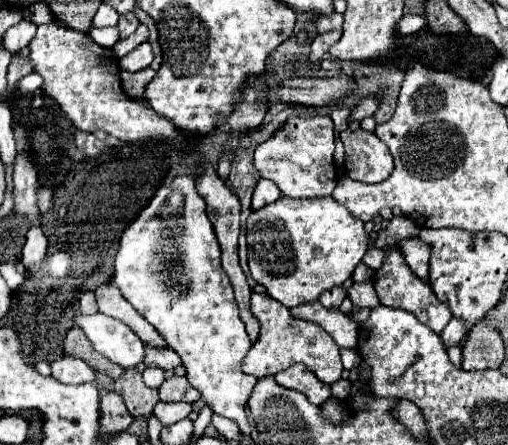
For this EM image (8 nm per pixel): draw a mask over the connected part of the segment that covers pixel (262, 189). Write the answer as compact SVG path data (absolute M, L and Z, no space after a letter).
M260 180L254 188L254 196L252 196L252 210L260 210L270 202L276 202L282 194L278 192L276 184L270 184L270 180Z

